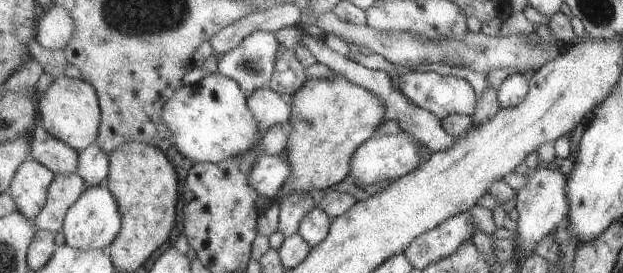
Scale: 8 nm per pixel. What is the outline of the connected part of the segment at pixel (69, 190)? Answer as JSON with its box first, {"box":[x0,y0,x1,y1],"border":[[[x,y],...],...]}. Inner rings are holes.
{"box":[33,172,87,231],"border":[[[78,172],[57,174],[48,192],[48,201],[33,223],[36,230],[63,231],[66,214],[87,189]]]}

